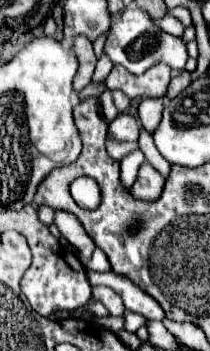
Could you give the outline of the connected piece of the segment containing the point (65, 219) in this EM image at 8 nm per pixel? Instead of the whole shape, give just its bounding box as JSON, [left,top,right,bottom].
[54,210,94,258]

